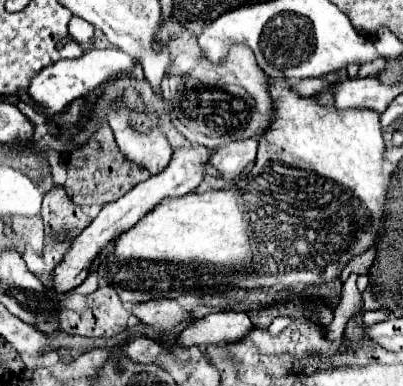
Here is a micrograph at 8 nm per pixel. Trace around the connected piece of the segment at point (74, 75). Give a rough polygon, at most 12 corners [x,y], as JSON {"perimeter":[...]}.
{"perimeter":[[92,48],[30,80],[46,114],[106,84],[134,60],[118,48]]}

